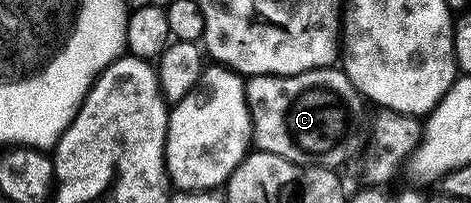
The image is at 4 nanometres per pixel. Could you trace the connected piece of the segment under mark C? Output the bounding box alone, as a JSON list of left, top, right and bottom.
[246,66,369,169]

